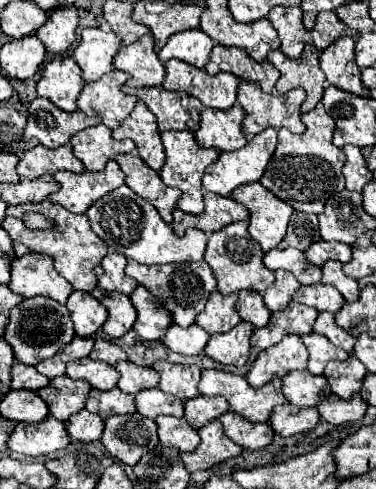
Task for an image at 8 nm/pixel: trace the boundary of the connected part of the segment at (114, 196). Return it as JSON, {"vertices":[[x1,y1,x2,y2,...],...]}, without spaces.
{"vertices":[[128,185,98,199,86,211,92,231,108,245,108,249,130,257,144,265,164,265,182,261,200,261,206,251,206,233,200,229,188,229,184,237,176,237,172,227,158,215,156,207,136,195]]}

